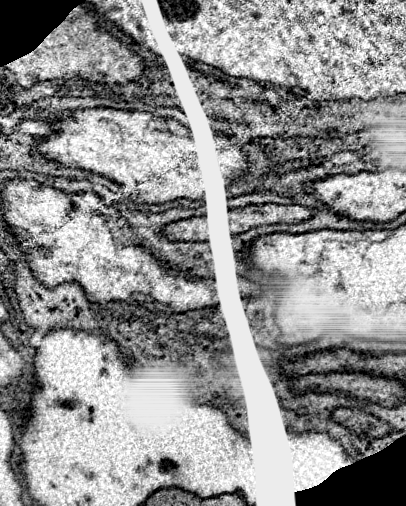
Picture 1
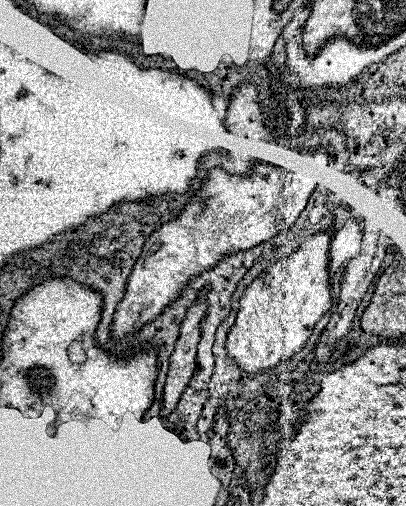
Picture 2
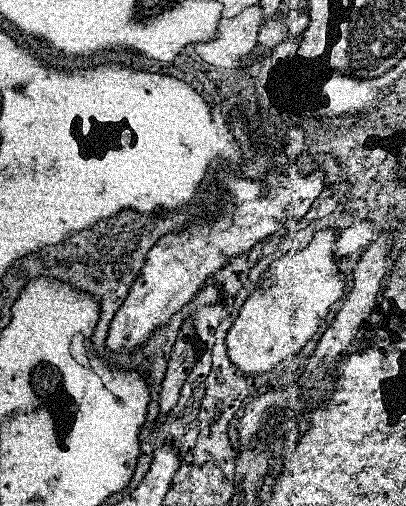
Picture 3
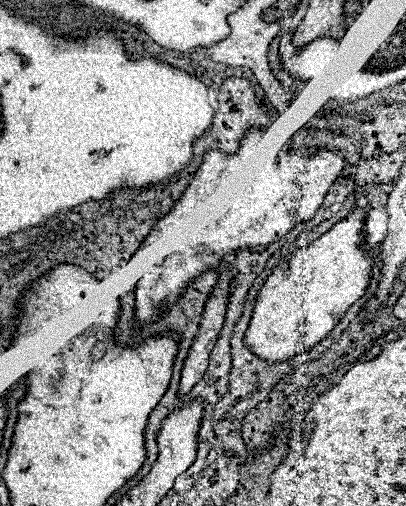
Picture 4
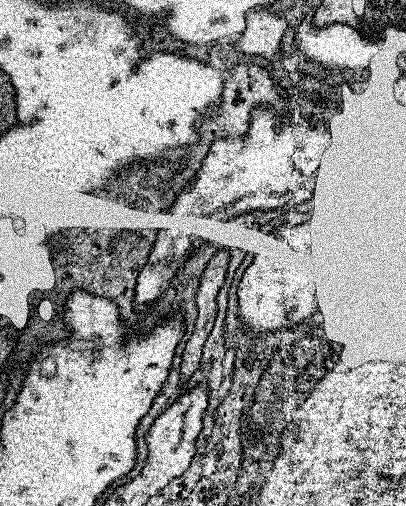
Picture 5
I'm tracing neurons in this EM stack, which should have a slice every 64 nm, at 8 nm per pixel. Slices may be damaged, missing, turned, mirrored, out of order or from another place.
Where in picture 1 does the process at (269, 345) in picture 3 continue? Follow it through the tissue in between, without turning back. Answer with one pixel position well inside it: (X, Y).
(159, 161)

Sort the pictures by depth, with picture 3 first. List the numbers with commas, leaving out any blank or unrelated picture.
3, 2, 4, 5, 1

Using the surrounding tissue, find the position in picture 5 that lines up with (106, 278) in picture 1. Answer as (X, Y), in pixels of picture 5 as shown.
(227, 158)

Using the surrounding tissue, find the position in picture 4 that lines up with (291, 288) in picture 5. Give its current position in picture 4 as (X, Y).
(311, 301)

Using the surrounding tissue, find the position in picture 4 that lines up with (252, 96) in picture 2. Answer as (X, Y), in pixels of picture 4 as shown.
(242, 98)

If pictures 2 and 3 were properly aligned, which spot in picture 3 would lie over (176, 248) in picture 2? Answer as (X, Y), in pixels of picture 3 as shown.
(179, 251)

